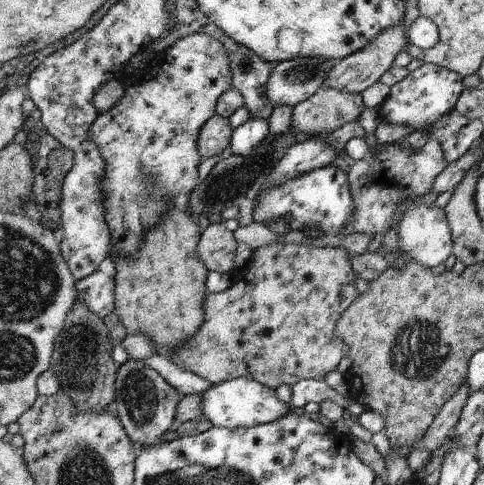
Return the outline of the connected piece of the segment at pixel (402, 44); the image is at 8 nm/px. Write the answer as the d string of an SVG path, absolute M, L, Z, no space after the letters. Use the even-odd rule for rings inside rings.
M403 20L398 25L386 29L385 33L380 33L366 48L344 57L338 64L334 65L330 74L324 80L324 85L344 91L346 93L362 93L369 86L381 80L381 76L388 70L394 62L398 53L406 50L406 34Z

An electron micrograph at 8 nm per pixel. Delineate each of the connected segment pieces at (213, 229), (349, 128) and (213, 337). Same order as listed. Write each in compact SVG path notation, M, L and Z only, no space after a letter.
M224 223L205 224L198 254L211 271L228 273L235 264L237 240Z
M359 122L348 123L338 130L333 130L325 135L325 141L337 155L327 166L337 167L348 175L350 192L356 202L356 213L353 220L341 230L340 234L346 236L354 233L362 233L374 238L378 234L386 234L390 228L394 228L394 212L396 198L399 196L415 196L428 194L438 176L448 165L444 155L444 147L441 142L430 138L423 147L411 149L406 141L386 144L377 140L374 153L368 152L360 160L353 160L345 151L346 142L352 138L365 138L364 130Z
M272 242L269 245L258 247L253 251L251 260L246 268L246 278L230 285L226 290L219 293L210 294L205 298L205 322L200 330L184 345L174 350L174 359L180 363L181 367L188 372L193 372L209 383L217 385L230 379L238 377L248 377L271 389L277 389L281 384L296 384L302 379L324 379L324 376L340 364L342 356L348 355L348 350L344 346L344 340L336 334L337 322L344 316L344 312L356 301L356 279L357 274L352 265L352 254L344 247L317 247L313 244L293 244L284 242Z

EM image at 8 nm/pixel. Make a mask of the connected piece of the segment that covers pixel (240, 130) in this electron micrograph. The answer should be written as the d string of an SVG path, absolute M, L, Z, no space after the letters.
M249 118L242 126L233 129L232 140L228 146L232 150L232 155L252 154L254 146L262 144L268 136L268 126L267 120Z

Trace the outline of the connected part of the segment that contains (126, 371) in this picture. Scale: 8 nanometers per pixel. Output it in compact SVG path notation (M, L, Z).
M128 359L118 368L115 380L116 416L120 419L126 434L142 447L162 443L162 436L174 430L177 406L180 404L177 390L162 378L153 368L146 366L143 359Z

